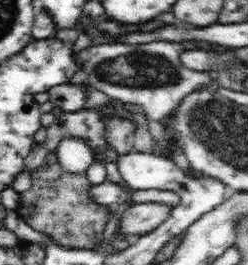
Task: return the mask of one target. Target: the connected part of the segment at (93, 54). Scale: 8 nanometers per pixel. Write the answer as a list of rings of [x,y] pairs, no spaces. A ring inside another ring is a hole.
[[[155,41],[155,43],[143,43],[143,45],[127,45],[123,43],[107,43],[87,47],[79,53],[82,62],[80,70],[87,74],[84,83],[90,85],[93,91],[105,93],[111,100],[123,103],[127,107],[140,110],[146,115],[152,130],[154,141],[157,145],[167,147],[169,159],[172,160],[185,174],[192,173],[191,178],[200,178],[203,174],[193,170],[189,160],[177,144],[169,142],[169,136],[161,124],[162,117],[169,115],[174,108],[185,99],[189,92],[199,90],[213,83],[211,75],[206,72],[194,71],[184,67],[181,62],[181,45],[167,43],[167,41]]]

